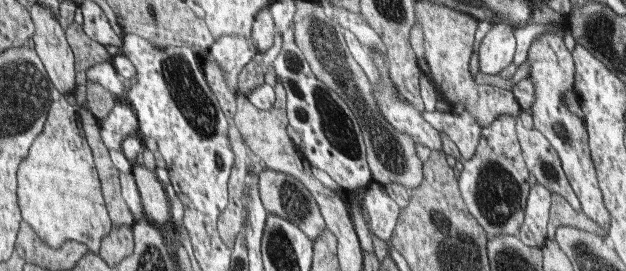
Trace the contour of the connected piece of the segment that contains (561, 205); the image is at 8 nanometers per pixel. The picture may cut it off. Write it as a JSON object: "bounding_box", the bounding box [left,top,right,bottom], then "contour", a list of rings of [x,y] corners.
{"bounding_box":[548,192,608,241],"contour":[[[551,192],[548,223],[548,239],[554,239],[556,234],[555,231],[557,231],[558,227],[573,226],[595,233],[595,235],[599,235],[599,237],[603,237],[604,240],[608,241],[608,233],[605,232],[597,222],[589,219],[582,212],[575,211],[568,201],[559,195],[559,193]]]}

